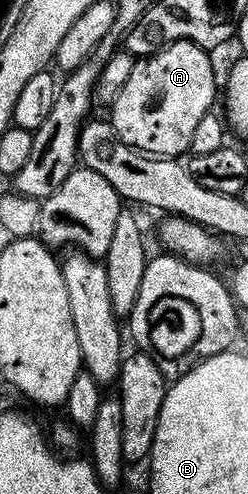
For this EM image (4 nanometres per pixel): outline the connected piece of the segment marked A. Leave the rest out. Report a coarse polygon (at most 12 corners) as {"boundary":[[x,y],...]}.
{"boundary":[[197,43],[136,60],[109,109],[119,139],[186,154],[214,106]]}

